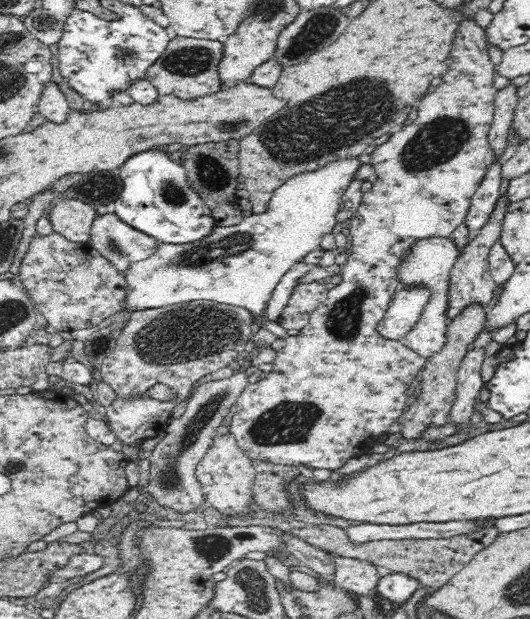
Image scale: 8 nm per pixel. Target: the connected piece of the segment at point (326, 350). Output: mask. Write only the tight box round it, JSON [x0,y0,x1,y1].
[227,21,501,469]

